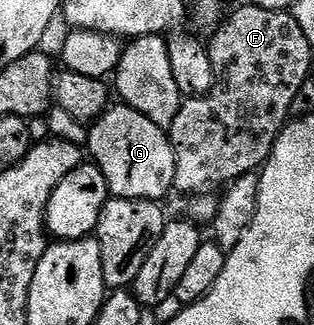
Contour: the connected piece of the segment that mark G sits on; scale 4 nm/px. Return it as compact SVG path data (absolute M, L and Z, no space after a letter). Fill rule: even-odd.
M113 105L109 110L92 124L87 131L87 143L89 139L89 151L92 162L107 177L109 194L114 199L151 199L154 201L164 200L168 191L174 190L175 181L175 153L169 140L166 128L155 125L143 113L126 105Z

